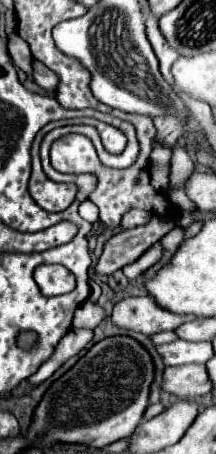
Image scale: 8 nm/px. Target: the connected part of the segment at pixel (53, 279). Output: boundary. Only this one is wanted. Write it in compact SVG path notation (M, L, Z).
M40 265L34 271L34 279L36 279L40 291L48 297L64 295L76 287L74 275L62 265Z

